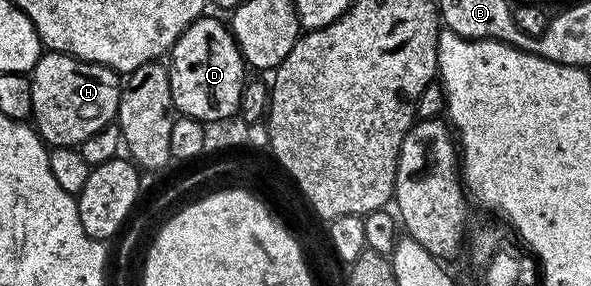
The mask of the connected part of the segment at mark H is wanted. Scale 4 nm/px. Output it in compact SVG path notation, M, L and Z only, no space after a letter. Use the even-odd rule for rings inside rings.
M46 52L28 77L32 84L32 122L42 141L51 147L81 147L88 136L117 119L123 83L106 66L82 62L70 54Z

